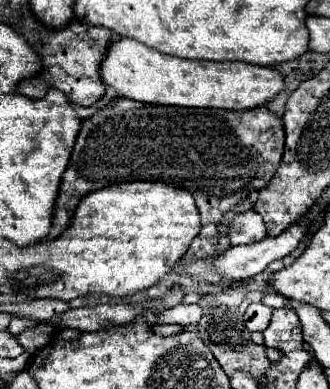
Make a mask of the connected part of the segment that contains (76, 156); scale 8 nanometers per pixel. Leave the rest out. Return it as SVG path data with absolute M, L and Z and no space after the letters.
M112 98L106 106L98 108L98 112L92 118L86 118L82 122L80 134L76 138L70 164L62 176L56 206L54 206L54 218L48 238L60 236L60 232L68 226L70 216L76 208L76 204L88 194L98 188L122 184L122 182L134 182L134 180L146 180L146 182L162 182L176 188L188 190L198 206L202 230L192 240L186 254L178 260L180 266L190 266L194 262L206 260L216 256L218 246L218 224L230 212L240 200L248 198L252 192L262 190L270 178L276 174L276 168L284 154L284 124L282 118L274 112L270 112L266 106L256 106L250 110L216 110L216 108L174 108L174 106L154 106L154 104L142 104L128 98Z

